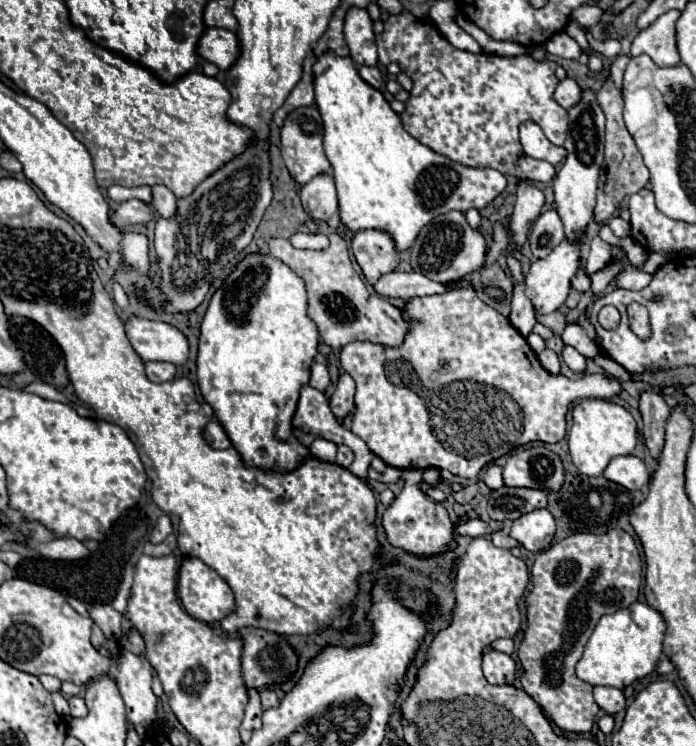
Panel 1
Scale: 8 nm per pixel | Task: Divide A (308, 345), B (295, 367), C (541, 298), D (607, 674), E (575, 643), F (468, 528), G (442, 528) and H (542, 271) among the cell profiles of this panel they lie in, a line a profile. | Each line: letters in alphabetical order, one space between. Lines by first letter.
A B
C H
D
E
F
G

